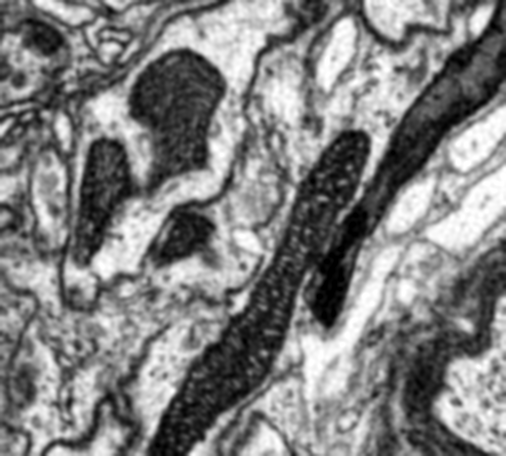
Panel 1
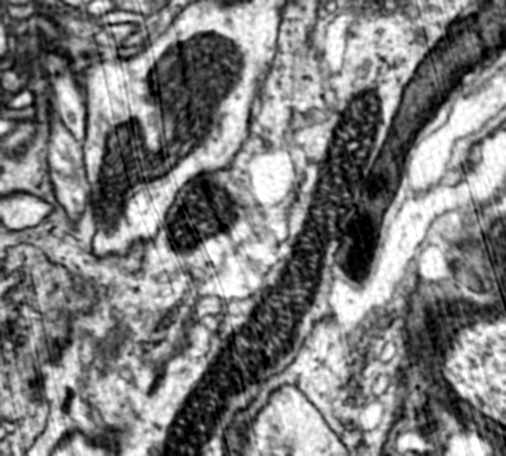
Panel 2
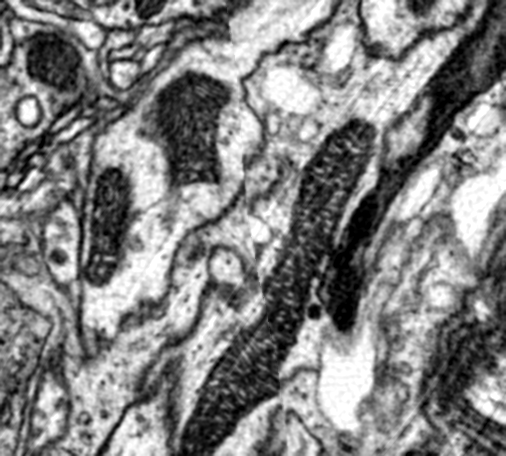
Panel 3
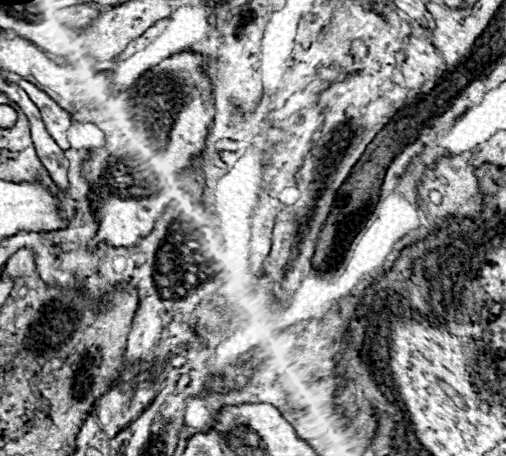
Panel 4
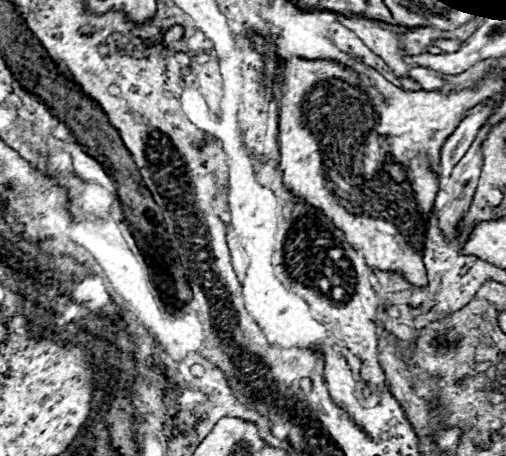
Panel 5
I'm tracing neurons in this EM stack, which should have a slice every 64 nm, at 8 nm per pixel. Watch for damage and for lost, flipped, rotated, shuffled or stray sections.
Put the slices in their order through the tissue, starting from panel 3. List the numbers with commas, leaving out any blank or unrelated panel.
3, 1, 2, 5, 4

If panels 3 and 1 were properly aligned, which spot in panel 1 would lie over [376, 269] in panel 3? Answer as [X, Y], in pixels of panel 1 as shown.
[365, 281]

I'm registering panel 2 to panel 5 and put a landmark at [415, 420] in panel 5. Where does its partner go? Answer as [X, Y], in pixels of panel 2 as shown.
[103, 374]

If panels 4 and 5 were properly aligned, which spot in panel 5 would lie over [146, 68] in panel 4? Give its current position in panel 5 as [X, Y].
[359, 87]

